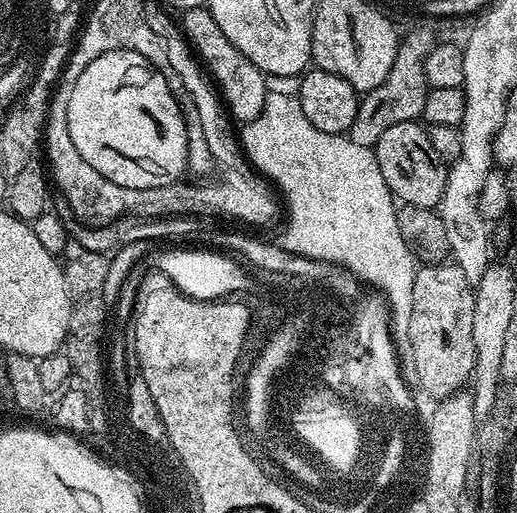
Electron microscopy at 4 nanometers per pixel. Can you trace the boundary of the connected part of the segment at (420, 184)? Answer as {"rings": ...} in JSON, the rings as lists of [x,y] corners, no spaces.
{"rings":[[[405,122],[388,128],[388,132],[380,136],[378,145],[373,147],[373,152],[378,158],[380,172],[384,172],[390,193],[399,203],[437,207],[438,201],[444,196],[448,166],[440,160],[440,156],[436,156],[436,148],[432,148],[430,132],[425,125]]]}

